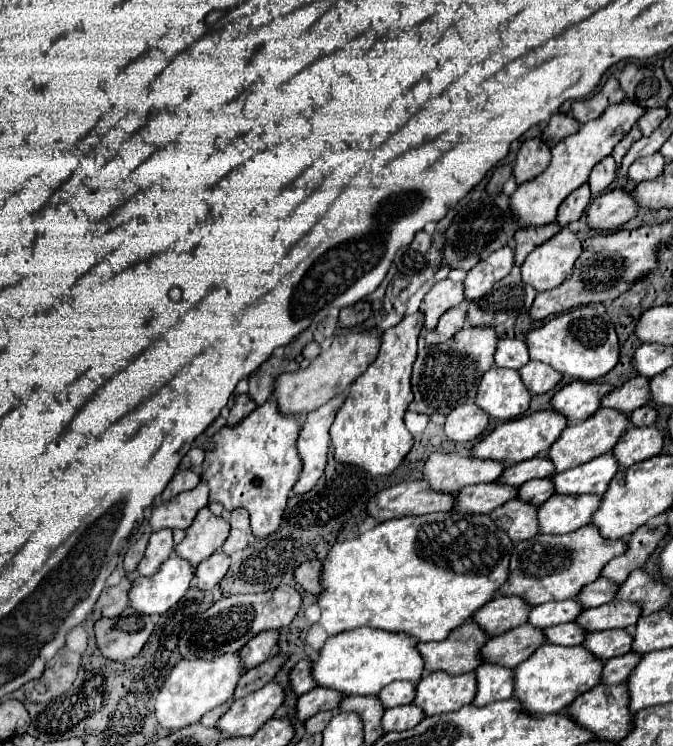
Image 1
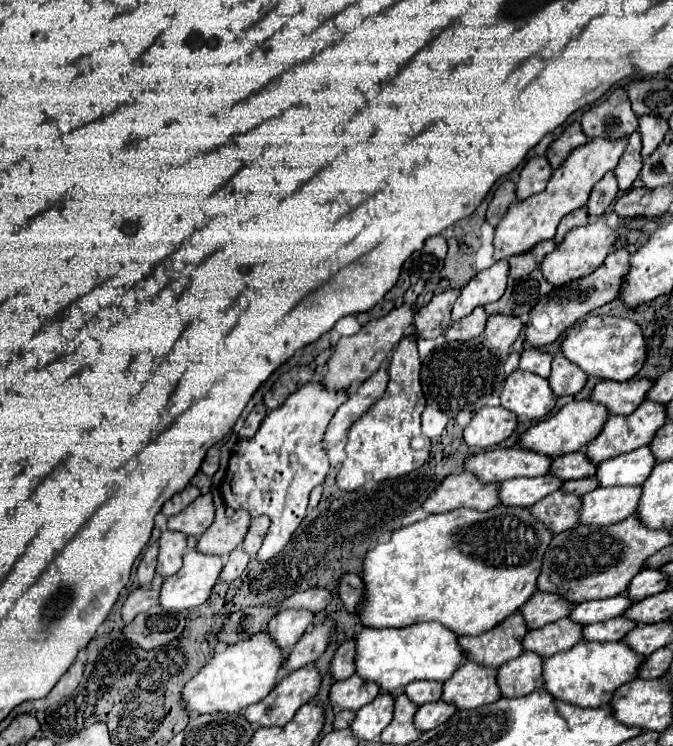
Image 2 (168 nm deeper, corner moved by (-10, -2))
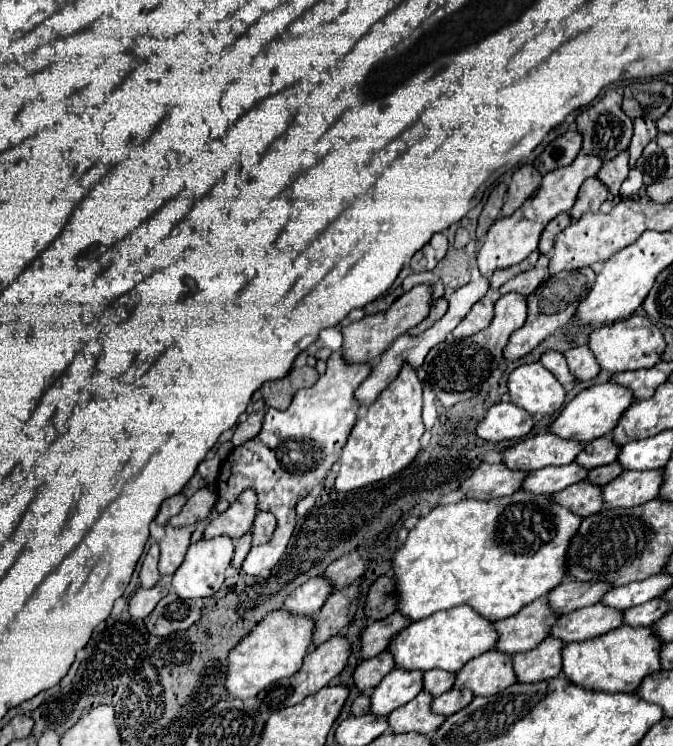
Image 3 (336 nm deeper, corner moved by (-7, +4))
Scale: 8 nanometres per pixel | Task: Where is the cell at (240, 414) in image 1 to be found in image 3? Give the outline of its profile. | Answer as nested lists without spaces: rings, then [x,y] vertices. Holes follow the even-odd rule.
[[[253,411],[253,413],[249,413],[249,417],[247,417],[243,423],[239,423],[239,427],[235,429],[233,439],[231,439],[233,445],[241,445],[241,443],[253,439],[253,437],[259,433],[261,423],[263,423],[263,411]]]

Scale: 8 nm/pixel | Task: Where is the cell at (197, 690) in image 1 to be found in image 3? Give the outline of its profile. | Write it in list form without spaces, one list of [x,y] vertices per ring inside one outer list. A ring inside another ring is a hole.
[[[283,609],[269,613],[253,633],[249,633],[235,649],[229,653],[229,673],[227,673],[227,691],[231,697],[249,699],[271,683],[297,673],[303,665],[303,659],[313,641],[313,615],[293,615]]]

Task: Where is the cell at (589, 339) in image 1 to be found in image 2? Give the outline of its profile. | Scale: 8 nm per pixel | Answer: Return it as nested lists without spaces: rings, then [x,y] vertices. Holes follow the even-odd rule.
[[[588,315],[584,317],[584,321],[572,325],[564,341],[560,343],[560,353],[584,373],[610,381],[628,381],[636,377],[646,359],[640,327],[630,319],[612,315]]]

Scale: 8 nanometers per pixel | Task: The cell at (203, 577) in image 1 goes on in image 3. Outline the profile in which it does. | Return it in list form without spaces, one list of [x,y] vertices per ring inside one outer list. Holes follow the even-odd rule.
[[[245,533],[243,537],[239,537],[237,539],[237,545],[235,545],[235,557],[233,557],[233,567],[241,567],[241,563],[243,563],[243,557],[249,553],[249,549],[251,549],[251,541],[253,541],[253,537],[251,537],[251,533]]]

